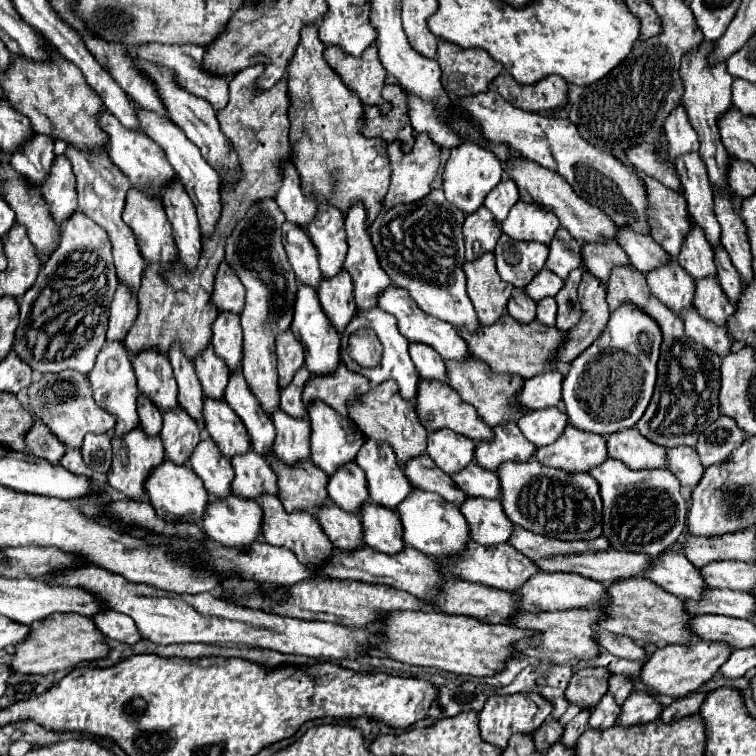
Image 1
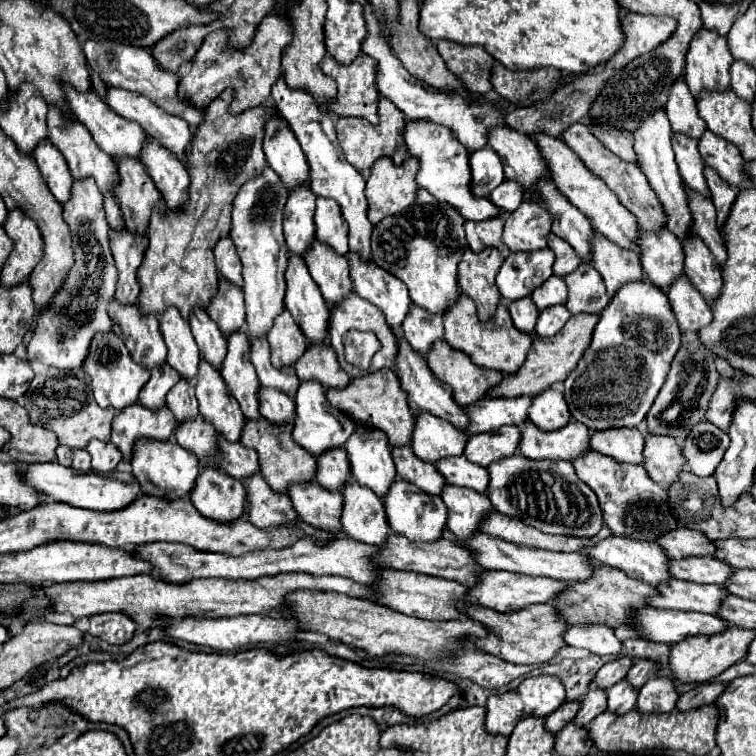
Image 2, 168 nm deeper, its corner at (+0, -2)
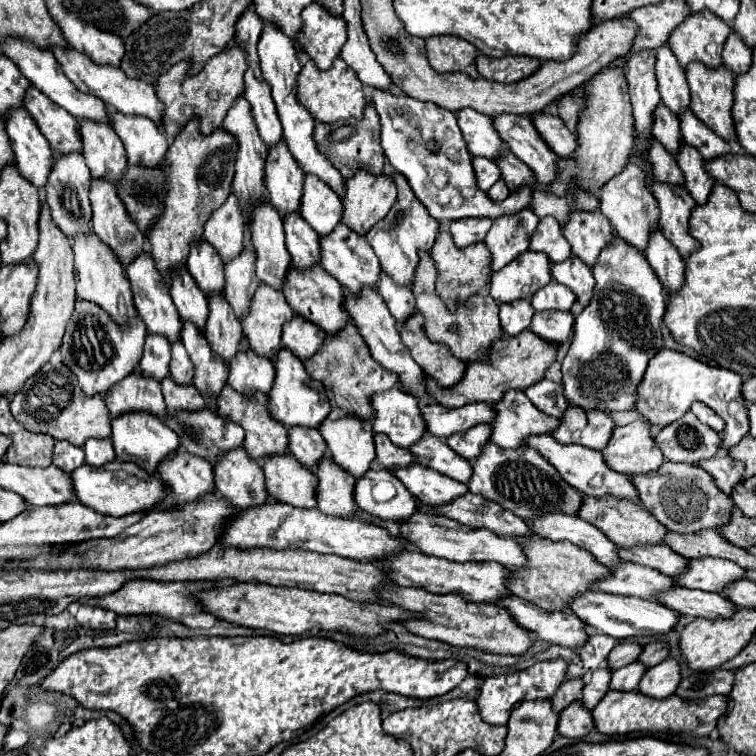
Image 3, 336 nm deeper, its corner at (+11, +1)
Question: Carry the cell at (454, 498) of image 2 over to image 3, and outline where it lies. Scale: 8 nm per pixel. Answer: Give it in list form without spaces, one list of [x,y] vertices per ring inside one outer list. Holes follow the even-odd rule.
[[[412,463],[408,467],[398,467],[394,469],[394,475],[420,503],[426,505],[448,503],[468,491],[464,483],[456,483],[454,479],[448,479],[418,463]]]

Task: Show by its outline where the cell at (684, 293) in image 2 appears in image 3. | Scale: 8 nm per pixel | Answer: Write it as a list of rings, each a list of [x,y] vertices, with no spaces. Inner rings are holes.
[[[654,229],[650,233],[648,245],[646,245],[646,259],[654,273],[658,275],[660,283],[668,291],[676,291],[684,283],[684,259],[676,251],[676,247],[662,235],[660,229]]]

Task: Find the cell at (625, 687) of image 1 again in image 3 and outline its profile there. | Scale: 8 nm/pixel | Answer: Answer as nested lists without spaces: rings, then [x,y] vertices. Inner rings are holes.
[[[654,641],[644,647],[638,661],[642,661],[646,667],[654,667],[654,665],[662,663],[668,657],[668,653],[670,653],[670,645],[666,641]]]

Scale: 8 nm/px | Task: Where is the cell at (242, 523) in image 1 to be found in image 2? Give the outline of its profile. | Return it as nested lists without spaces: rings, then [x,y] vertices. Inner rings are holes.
[[[201,470],[191,502],[205,518],[229,524],[243,518],[247,490],[241,482],[227,478],[227,474],[219,470]]]

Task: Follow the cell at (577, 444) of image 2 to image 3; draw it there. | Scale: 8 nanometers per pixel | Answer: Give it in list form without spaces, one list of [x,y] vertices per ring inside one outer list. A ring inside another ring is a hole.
[[[512,389],[506,391],[498,403],[494,403],[490,441],[502,449],[522,447],[526,437],[552,433],[556,423],[560,421],[538,411],[524,395],[524,391]]]

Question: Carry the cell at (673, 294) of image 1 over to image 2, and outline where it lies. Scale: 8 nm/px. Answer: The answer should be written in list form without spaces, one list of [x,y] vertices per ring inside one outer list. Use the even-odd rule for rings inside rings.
[[[667,228],[655,234],[641,230],[639,246],[641,246],[641,266],[647,278],[659,290],[667,292],[669,286],[683,276],[685,264],[683,246],[675,242],[675,236]]]

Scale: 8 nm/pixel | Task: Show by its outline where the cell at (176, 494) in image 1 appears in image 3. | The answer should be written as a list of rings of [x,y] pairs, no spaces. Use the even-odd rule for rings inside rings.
[[[130,411],[130,415],[118,415],[112,419],[112,443],[116,451],[116,459],[120,461],[134,461],[144,467],[148,473],[156,471],[156,465],[178,451],[180,439],[178,435],[164,425],[164,421],[148,411]]]

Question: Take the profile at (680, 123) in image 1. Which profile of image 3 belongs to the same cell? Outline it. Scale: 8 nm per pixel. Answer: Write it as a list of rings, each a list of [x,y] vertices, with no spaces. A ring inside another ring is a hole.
[[[668,45],[658,47],[656,59],[656,77],[658,77],[658,91],[662,95],[662,103],[674,111],[682,113],[690,105],[690,89],[684,77],[684,69],[678,65],[672,49]]]

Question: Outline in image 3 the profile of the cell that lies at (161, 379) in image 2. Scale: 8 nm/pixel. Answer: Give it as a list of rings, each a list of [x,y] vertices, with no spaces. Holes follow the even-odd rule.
[[[148,333],[144,355],[138,367],[144,371],[144,375],[164,379],[164,375],[168,375],[168,365],[170,365],[170,341],[164,335]]]

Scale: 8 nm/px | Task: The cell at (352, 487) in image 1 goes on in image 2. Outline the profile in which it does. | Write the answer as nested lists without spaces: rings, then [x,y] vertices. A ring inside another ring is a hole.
[[[327,450],[317,458],[317,474],[315,482],[329,492],[341,492],[349,482],[351,468],[345,450]]]

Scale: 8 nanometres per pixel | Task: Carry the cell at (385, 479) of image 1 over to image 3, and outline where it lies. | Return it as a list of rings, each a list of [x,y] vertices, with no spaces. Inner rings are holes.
[[[334,409],[318,427],[328,451],[340,467],[354,477],[364,475],[374,461],[374,431],[370,421],[360,419],[352,413]]]

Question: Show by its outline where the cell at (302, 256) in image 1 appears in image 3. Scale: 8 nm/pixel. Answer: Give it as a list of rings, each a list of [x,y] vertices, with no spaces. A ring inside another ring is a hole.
[[[284,139],[278,141],[272,149],[268,149],[264,165],[264,185],[268,189],[272,205],[280,211],[280,215],[300,209],[302,183],[304,171],[292,157]]]

